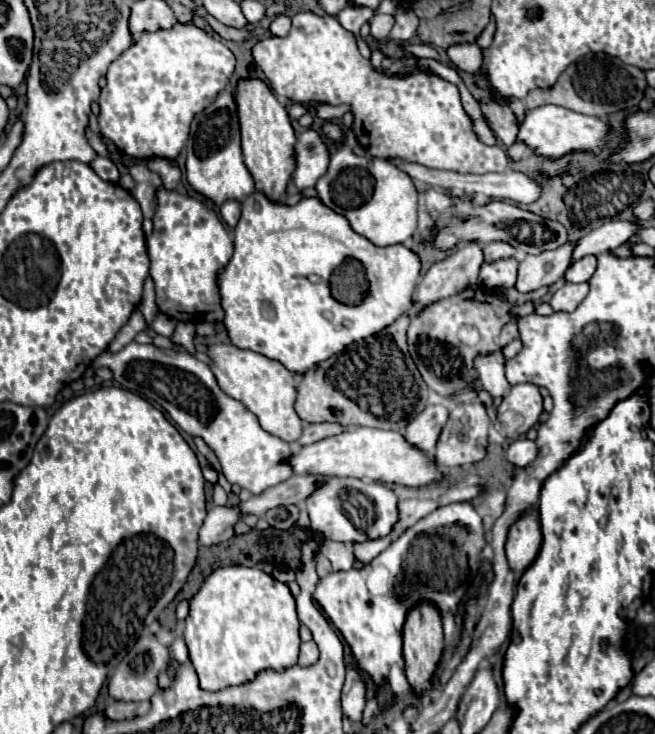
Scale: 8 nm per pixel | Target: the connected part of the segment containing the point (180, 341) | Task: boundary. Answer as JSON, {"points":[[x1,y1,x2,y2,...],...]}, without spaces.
{"points":[[181,321,181,323,177,323,175,333,171,335,171,341,173,341,177,347,183,347,185,351,193,354,195,352,193,337,195,337,195,325]]}

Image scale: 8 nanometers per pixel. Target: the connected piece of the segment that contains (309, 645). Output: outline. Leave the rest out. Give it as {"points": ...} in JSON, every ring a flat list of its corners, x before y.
{"points":[[307,641,307,643,301,643,299,665,307,667,307,665,313,665,317,659,319,659,319,651,317,651,317,645,315,645,315,641]]}

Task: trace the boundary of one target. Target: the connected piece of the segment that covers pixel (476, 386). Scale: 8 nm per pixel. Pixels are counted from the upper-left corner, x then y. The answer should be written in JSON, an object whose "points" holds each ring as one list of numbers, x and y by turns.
{"points":[[503,349,495,351,495,353,481,353,475,357,475,371,477,377,475,381,469,383,469,389,473,391,487,391,493,399,503,397,511,385,505,379,505,357,503,357]]}

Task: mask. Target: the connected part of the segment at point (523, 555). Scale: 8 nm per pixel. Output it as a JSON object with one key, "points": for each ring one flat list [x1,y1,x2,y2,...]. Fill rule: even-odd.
{"points":[[531,507,517,521,513,521,507,533,505,553,513,573,517,575,523,573,537,557,539,547,541,547,541,525,537,511]]}

